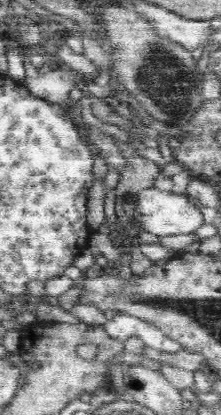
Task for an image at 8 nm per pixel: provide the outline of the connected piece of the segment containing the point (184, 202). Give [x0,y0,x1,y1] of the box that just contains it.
[137,186,204,236]

